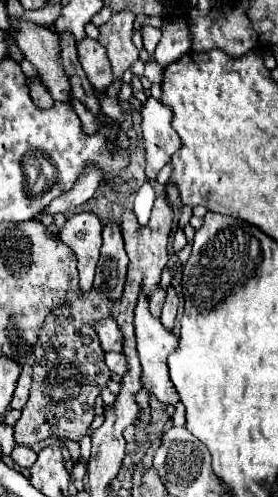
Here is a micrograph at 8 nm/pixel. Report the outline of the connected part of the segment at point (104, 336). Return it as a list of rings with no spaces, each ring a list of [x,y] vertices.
[[[111,318],[97,324],[97,334],[101,338],[101,348],[105,352],[123,352],[123,334],[119,324]]]

